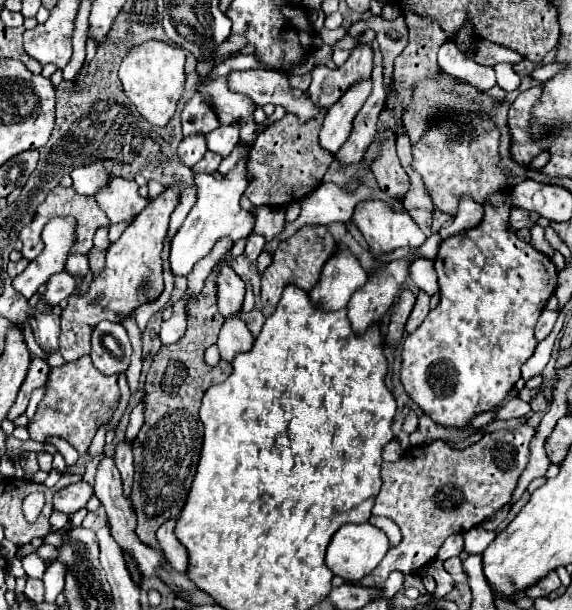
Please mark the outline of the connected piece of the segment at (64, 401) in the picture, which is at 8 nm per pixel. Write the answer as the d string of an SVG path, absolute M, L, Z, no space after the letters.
M82 356L74 362L66 362L64 366L50 368L44 398L38 404L34 420L28 424L30 438L44 442L46 436L60 436L68 440L78 450L78 454L86 454L96 430L112 418L118 402L118 376L106 376L98 372L90 356Z

